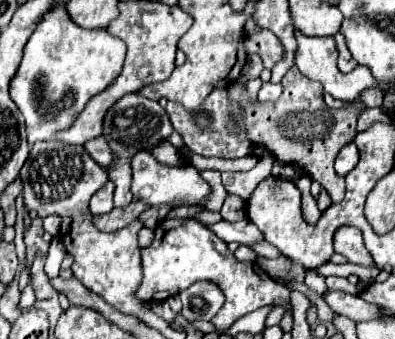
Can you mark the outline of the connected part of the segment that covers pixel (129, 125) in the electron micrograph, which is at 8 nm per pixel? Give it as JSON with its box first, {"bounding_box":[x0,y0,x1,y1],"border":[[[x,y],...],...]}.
{"bounding_box":[102,93,172,207],"border":[[[136,93],[124,95],[108,111],[108,115],[104,119],[104,133],[102,135],[108,141],[108,145],[112,147],[112,151],[118,155],[118,161],[108,171],[110,181],[116,185],[116,191],[114,191],[114,205],[116,207],[126,207],[132,201],[132,193],[130,193],[130,159],[132,159],[132,155],[148,145],[156,145],[160,141],[166,141],[170,133],[172,133],[172,125],[170,125],[166,111],[160,107],[158,101],[146,99],[142,95],[136,95]]]}

